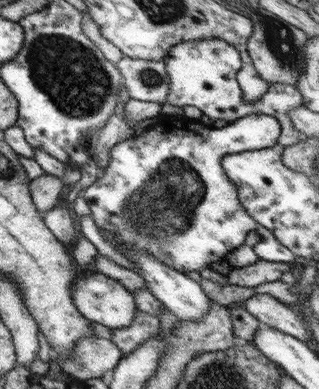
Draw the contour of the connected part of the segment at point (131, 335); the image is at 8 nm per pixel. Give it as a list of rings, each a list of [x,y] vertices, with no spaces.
[[[138,309],[132,325],[128,328],[111,329],[110,331],[111,340],[122,351],[122,357],[126,357],[134,352],[134,349],[138,349],[138,345],[142,345],[142,342],[148,337],[160,334],[161,327],[158,317]]]

